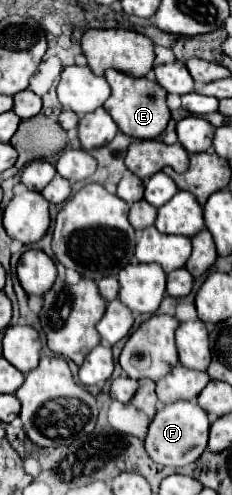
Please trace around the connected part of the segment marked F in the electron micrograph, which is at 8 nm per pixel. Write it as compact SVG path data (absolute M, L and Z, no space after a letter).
M174 401L170 405L160 405L154 419L148 425L144 447L148 457L164 467L184 467L194 463L206 449L210 421L206 411L196 401Z

